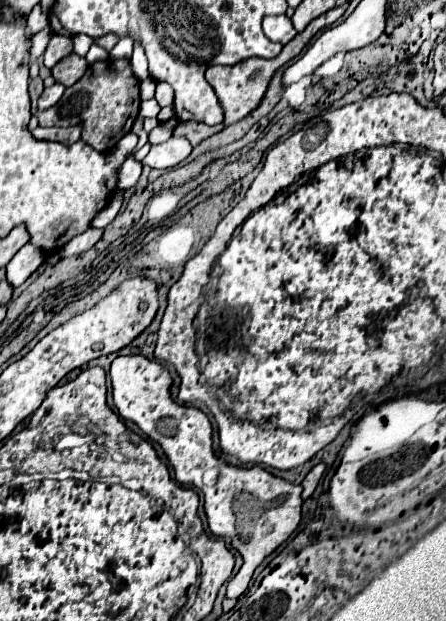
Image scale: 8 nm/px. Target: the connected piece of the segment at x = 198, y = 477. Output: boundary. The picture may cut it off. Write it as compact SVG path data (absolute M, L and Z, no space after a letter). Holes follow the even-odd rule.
M119 355L111 363L109 375L111 375L111 385L113 385L113 401L115 401L119 415L125 421L133 421L149 439L161 443L171 467L175 469L175 479L179 483L193 485L203 491L203 499L205 499L203 507L205 507L205 515L207 515L211 533L217 537L229 537L233 549L237 549L239 555L243 557L243 565L241 565L239 573L227 585L227 597L231 597L231 599L239 597L249 587L249 581L251 581L255 569L265 561L265 557L271 555L283 541L287 541L293 535L293 531L299 527L301 505L303 505L301 485L293 485L281 477L275 477L261 467L239 469L239 467L231 467L225 461L221 461L219 457L215 457L215 453L211 449L211 423L209 423L207 415L203 411L199 411L197 407L179 405L171 399L171 393L169 393L171 375L157 361L149 361L143 355ZM241 493L243 493L243 535L239 533L239 521L237 521L237 515L233 509L235 499Z

